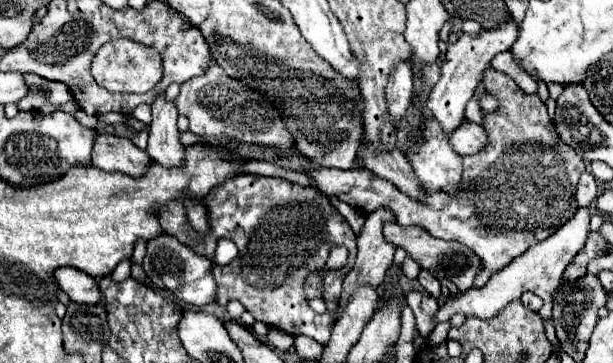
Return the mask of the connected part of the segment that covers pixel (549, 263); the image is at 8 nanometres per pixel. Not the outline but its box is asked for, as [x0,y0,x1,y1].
[434,208,590,324]

